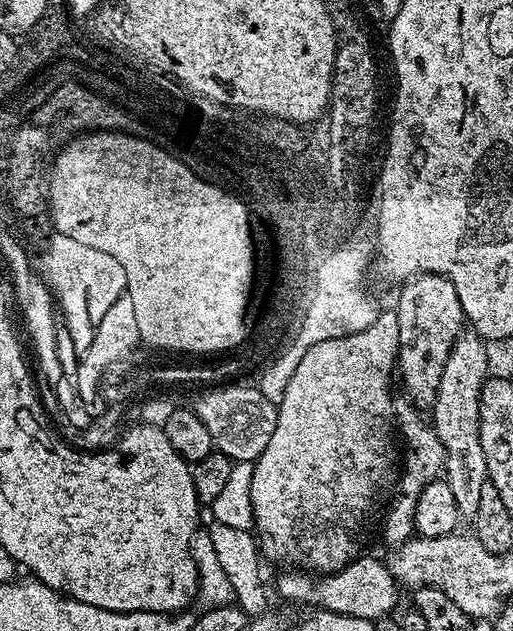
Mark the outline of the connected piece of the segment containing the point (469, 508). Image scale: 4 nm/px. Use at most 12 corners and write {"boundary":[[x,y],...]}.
{"boundary":[[463,331],[445,359],[433,424],[460,518],[485,487],[481,387],[488,342]]}

